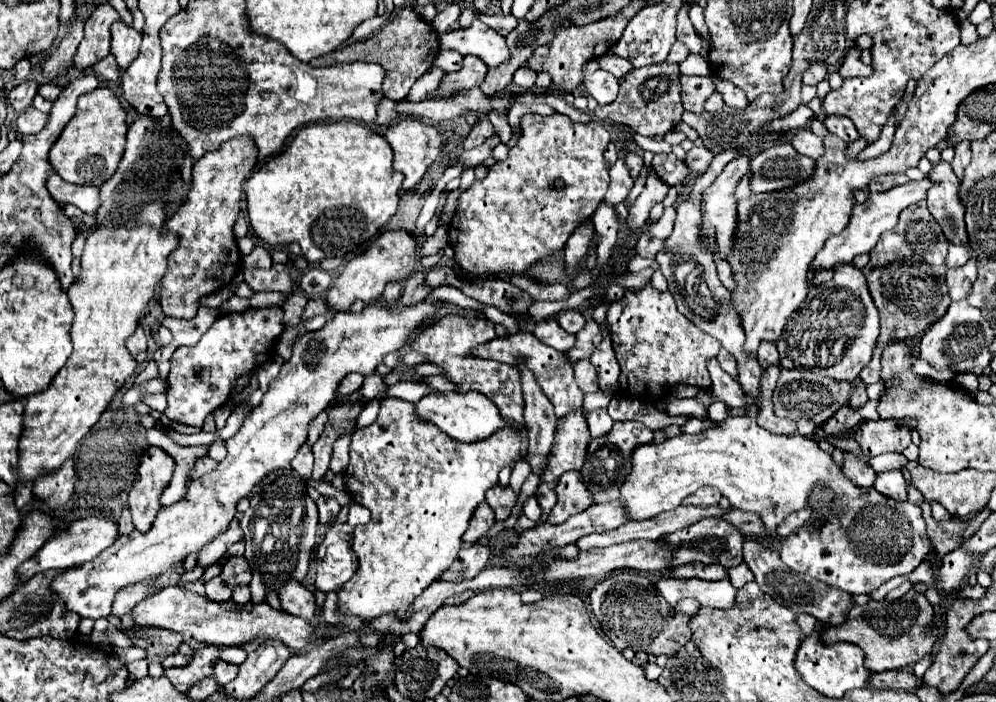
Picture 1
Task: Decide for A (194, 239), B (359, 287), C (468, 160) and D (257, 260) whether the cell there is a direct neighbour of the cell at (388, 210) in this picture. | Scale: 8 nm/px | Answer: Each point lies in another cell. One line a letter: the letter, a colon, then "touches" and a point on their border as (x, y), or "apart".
A: touches (244, 185)
B: touches (376, 235)
C: apart
D: touches (265, 244)

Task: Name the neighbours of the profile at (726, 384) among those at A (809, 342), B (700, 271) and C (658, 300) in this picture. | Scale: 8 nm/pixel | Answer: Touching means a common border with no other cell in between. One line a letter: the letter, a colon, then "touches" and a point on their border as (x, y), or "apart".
A: apart
B: touches (739, 386)
C: touches (708, 371)

